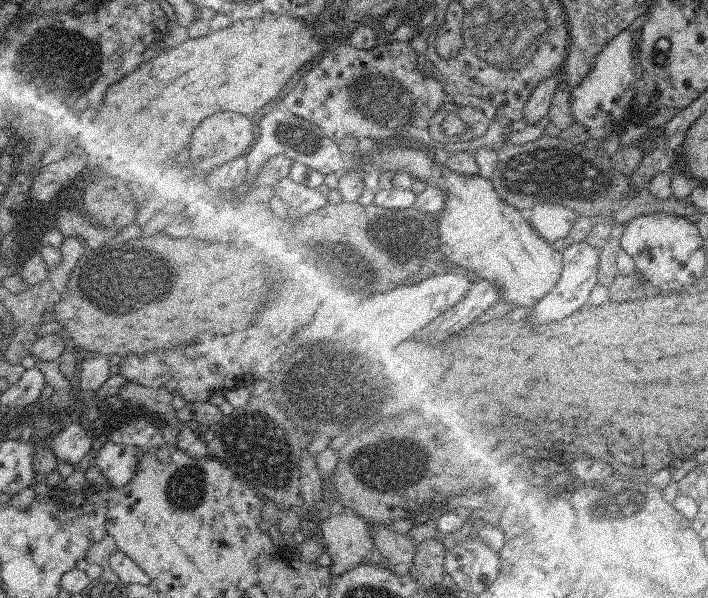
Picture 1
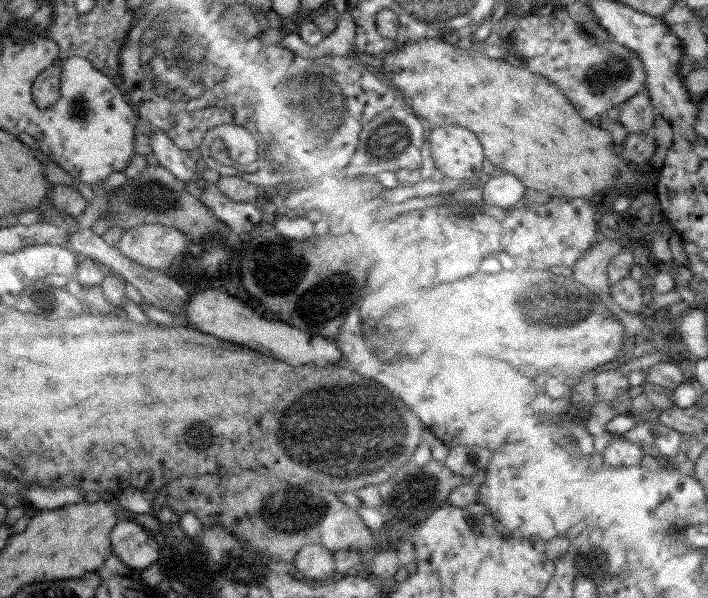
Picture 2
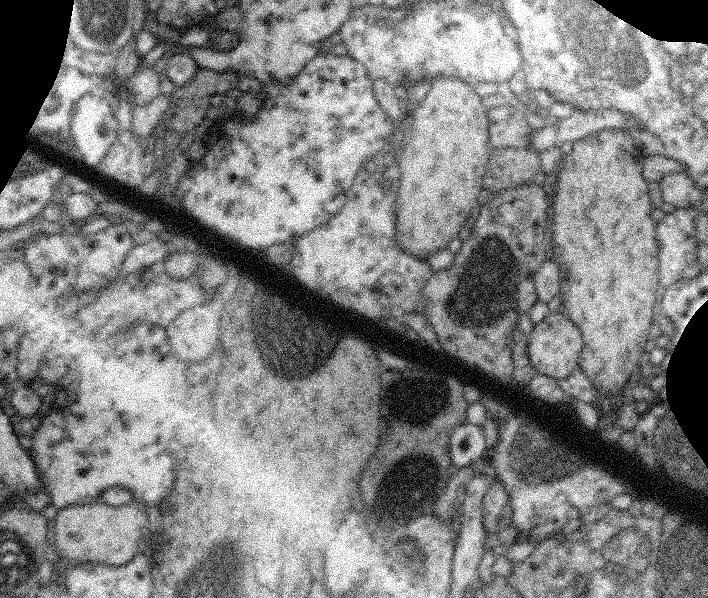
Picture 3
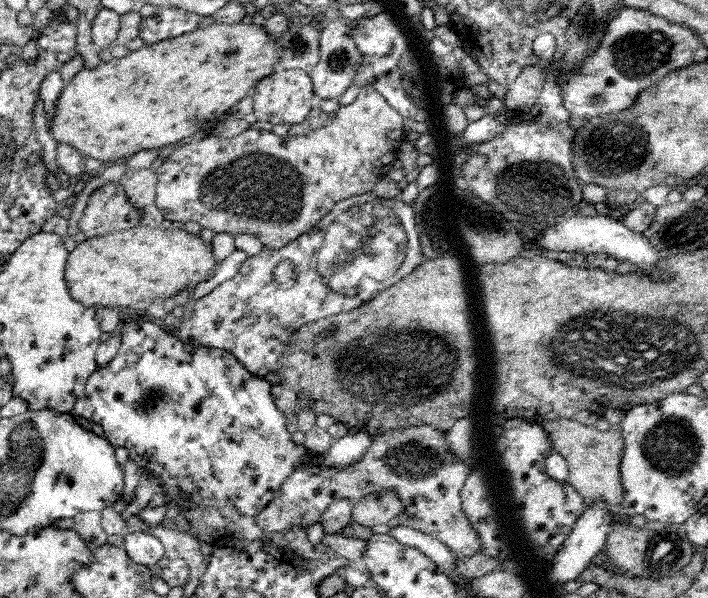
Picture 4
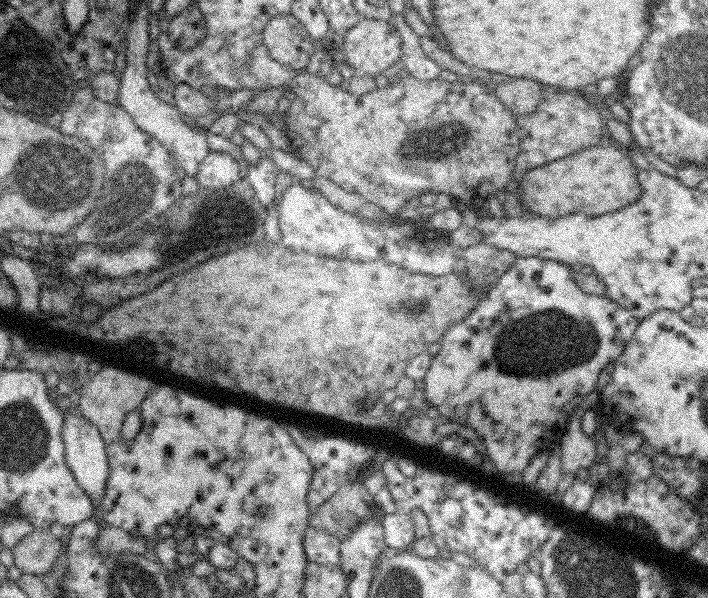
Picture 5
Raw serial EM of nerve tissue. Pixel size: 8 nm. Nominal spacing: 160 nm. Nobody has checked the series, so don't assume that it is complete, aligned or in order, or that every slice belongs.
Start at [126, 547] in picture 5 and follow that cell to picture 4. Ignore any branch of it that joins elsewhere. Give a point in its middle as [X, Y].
[659, 591]

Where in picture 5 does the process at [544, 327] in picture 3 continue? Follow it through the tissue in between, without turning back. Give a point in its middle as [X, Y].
[371, 46]

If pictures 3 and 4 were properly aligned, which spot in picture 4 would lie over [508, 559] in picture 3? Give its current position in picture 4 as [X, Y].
[498, 95]

